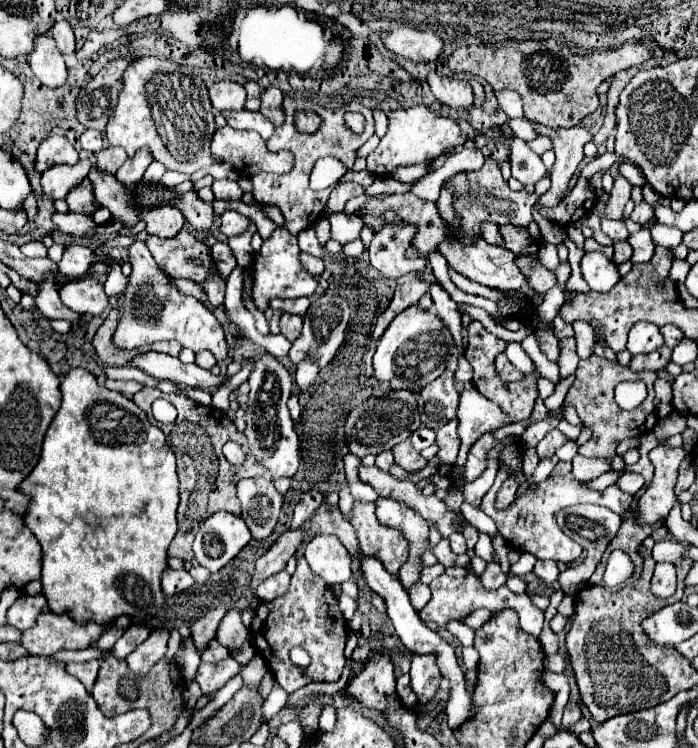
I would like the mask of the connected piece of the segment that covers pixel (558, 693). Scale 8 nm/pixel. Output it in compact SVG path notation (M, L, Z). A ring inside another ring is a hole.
M545 672L543 674L543 682L545 686L553 692L555 700L553 700L553 706L551 706L551 712L549 712L549 718L553 722L553 726L561 732L561 730L569 730L563 726L561 722L561 714L563 714L563 708L569 700L569 682L567 682L567 676L565 674L553 674L553 672Z

